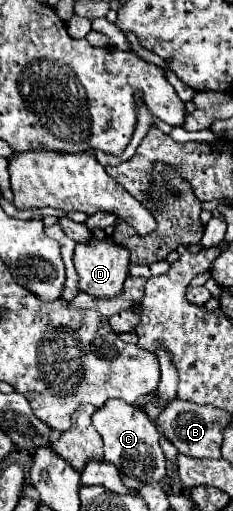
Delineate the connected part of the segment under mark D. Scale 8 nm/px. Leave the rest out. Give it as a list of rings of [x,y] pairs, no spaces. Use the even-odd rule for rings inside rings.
[[[111,239],[91,241],[91,247],[75,247],[73,263],[79,275],[79,291],[89,293],[93,297],[115,297],[123,293],[123,283],[129,275],[129,255],[125,249],[115,247]]]

